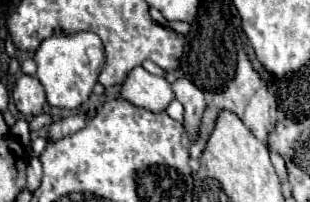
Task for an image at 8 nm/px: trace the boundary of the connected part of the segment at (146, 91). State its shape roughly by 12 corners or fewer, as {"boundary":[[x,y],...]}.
{"boundary":[[142,66],[122,84],[134,106],[162,112],[174,100],[170,82]]}

